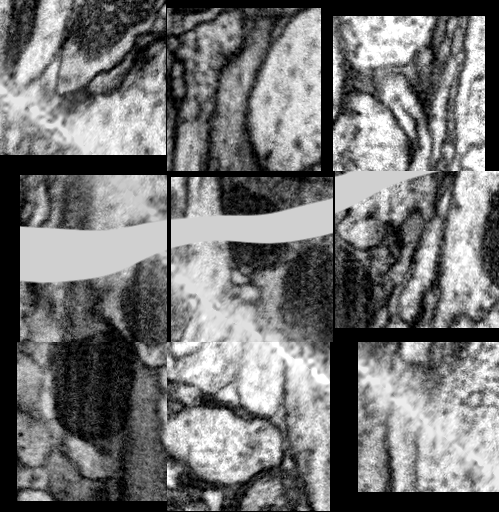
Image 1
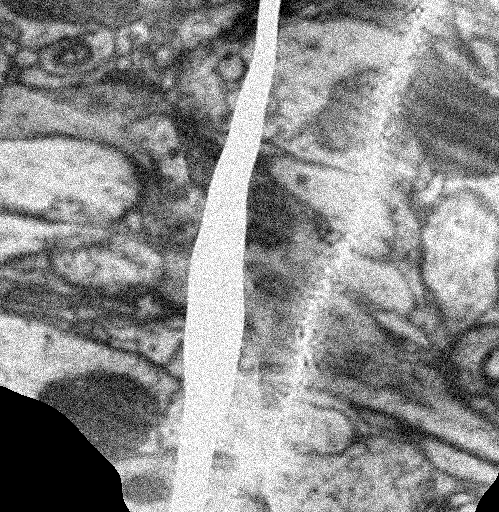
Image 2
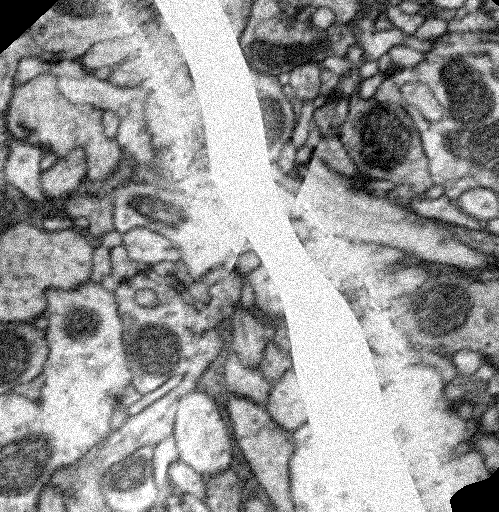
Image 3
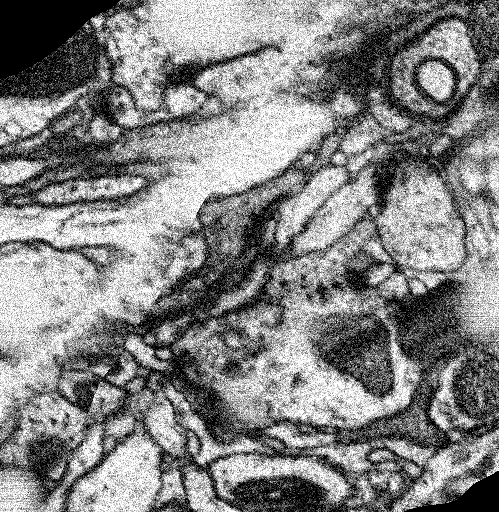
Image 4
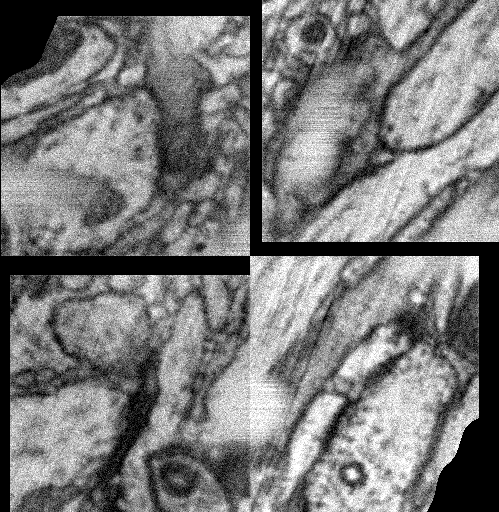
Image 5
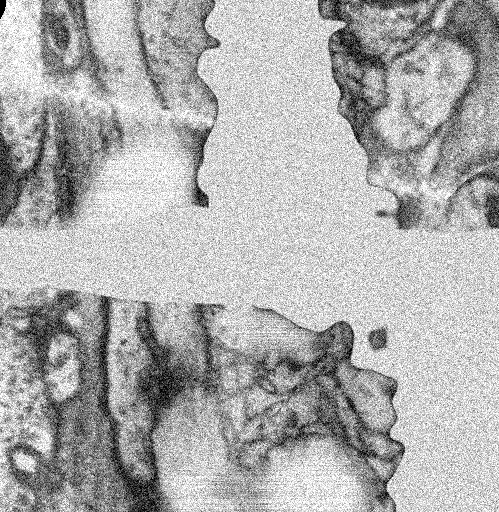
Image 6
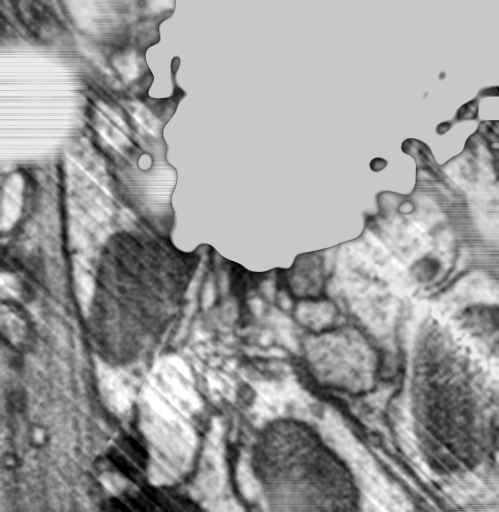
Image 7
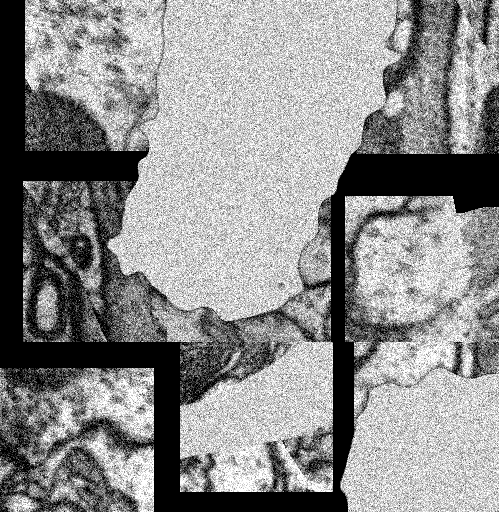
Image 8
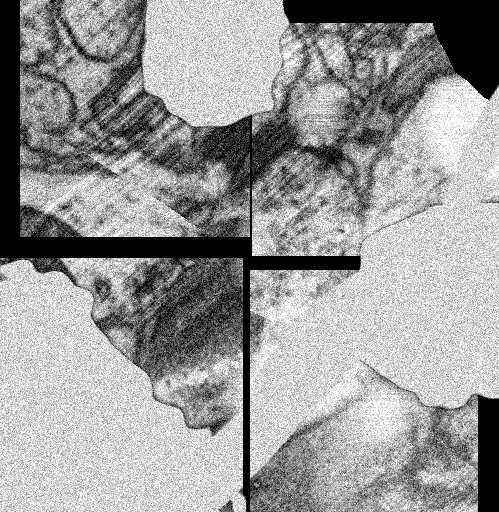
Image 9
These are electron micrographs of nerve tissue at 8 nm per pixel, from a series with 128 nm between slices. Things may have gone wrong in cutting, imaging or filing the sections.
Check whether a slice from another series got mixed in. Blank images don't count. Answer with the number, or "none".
3

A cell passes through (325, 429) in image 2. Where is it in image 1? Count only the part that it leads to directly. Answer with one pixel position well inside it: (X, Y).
(415, 351)

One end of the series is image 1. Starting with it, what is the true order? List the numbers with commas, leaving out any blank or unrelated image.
1, 2, 4, 5, 6, 7, 8, 9

